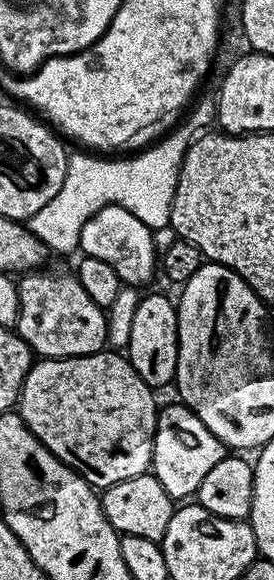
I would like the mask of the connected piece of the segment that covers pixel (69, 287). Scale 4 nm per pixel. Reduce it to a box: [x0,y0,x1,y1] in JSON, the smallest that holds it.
[17,269,107,359]

